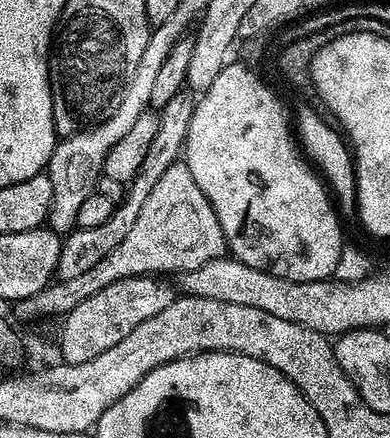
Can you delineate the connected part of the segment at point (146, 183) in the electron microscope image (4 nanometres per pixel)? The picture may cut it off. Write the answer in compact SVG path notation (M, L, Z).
M178 95L167 103L167 107L159 110L159 131L155 135L155 140L151 142L151 147L147 151L147 159L143 159L143 167L137 172L131 184L126 188L125 198L114 208L111 219L100 227L87 227L86 229L74 228L61 242L61 261L57 264L57 273L60 280L75 279L78 275L83 275L107 255L107 251L112 251L118 243L123 243L127 231L131 231L131 226L135 224L135 215L139 215L139 207L143 207L147 195L151 195L151 187L159 183L159 175L167 171L167 167L178 164L179 158L183 153L185 136L189 120L193 114L195 104L192 96Z

